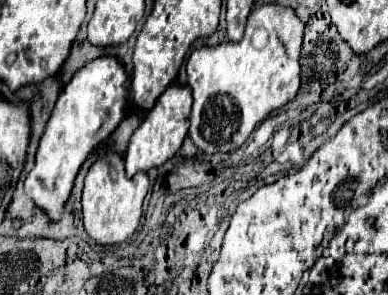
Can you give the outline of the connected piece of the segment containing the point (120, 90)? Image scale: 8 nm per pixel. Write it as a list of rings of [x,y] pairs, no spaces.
[[[102,56],[80,68],[74,78],[64,86],[56,100],[48,126],[36,150],[36,162],[26,176],[26,196],[32,200],[48,222],[60,222],[66,202],[72,194],[74,180],[90,156],[90,152],[106,140],[126,114],[126,72],[118,58]]]

